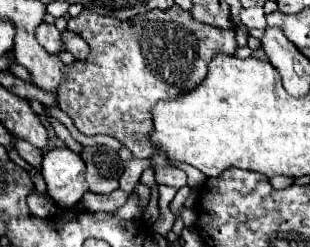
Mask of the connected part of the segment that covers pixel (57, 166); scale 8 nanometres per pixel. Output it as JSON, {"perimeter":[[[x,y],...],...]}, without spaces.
{"perimeter":[[[56,148],[44,154],[42,178],[48,194],[58,206],[70,208],[88,192],[84,174],[86,164],[80,154],[74,154],[68,148]]]}

